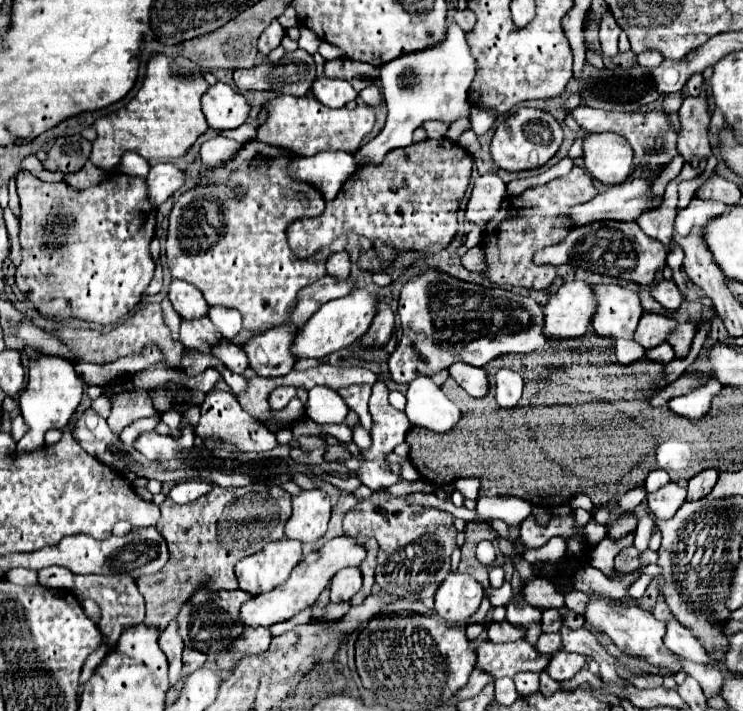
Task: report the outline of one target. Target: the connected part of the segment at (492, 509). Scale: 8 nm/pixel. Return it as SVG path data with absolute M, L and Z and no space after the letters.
M479 497L477 513L481 519L501 519L513 527L523 523L531 513L531 505L519 497Z

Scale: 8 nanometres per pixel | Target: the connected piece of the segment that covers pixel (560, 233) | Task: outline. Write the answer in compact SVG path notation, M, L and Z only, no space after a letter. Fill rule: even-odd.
M573 167L567 177L555 179L547 185L527 189L521 197L511 197L507 203L507 209L513 209L517 213L515 217L507 217L505 221L489 221L487 233L481 239L481 249L487 257L487 277L497 285L517 285L517 287L535 287L535 289L547 289L555 279L555 267L543 265L537 267L531 259L539 249L545 249L549 245L555 245L563 241L569 233L569 227L563 227L565 219L559 219L559 211L567 211L579 203L585 203L597 195L597 189L593 185L593 179L587 175L585 169Z

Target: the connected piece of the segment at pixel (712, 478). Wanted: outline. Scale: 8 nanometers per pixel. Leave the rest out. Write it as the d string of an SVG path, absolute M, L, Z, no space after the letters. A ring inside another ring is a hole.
M705 469L699 475L695 475L689 481L689 493L687 493L687 501L699 501L701 497L707 497L711 493L711 489L717 483L719 473L715 469Z

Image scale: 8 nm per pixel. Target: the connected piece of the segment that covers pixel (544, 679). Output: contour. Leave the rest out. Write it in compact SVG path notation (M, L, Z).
M541 673L541 689L539 689L539 691L541 691L543 695L553 695L553 693L559 691L559 689L561 689L561 685L559 685L557 681L553 681L547 673Z

